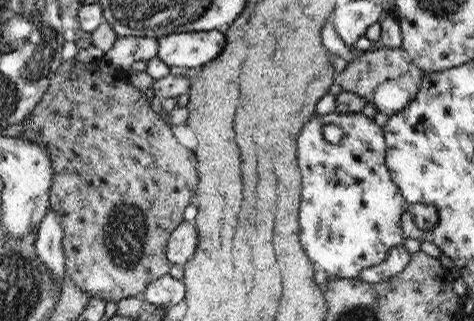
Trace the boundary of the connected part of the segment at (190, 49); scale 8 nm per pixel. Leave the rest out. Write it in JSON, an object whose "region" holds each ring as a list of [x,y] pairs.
{"region":[[[209,30],[158,37],[158,58],[169,67],[198,68],[218,58],[226,46],[224,32]]]}

